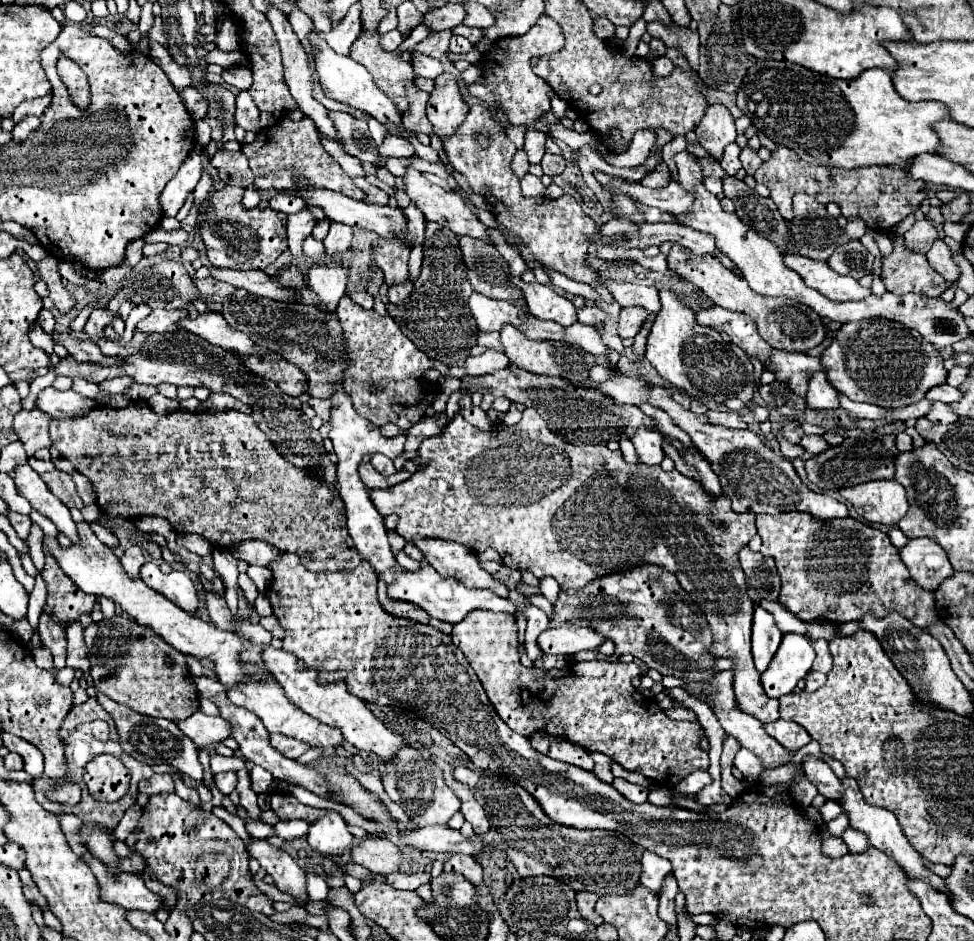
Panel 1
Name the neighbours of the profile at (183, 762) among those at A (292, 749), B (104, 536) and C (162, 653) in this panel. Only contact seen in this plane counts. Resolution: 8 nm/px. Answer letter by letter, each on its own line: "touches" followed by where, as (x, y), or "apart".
A: apart
B: apart
C: touches (134, 709)

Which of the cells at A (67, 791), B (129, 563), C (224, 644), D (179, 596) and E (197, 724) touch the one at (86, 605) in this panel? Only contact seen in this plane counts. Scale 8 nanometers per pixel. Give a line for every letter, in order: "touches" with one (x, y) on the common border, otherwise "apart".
A: apart
B: apart
C: touches (70, 577)
D: apart
E: apart

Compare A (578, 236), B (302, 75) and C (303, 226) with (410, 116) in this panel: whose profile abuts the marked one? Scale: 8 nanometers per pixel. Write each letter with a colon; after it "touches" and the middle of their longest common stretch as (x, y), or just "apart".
A: touches (444, 151)
B: apart
C: apart

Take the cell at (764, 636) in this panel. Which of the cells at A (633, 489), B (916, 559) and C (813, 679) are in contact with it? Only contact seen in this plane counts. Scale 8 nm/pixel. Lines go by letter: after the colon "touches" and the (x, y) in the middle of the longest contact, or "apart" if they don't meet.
A: touches (750, 641)
B: apart
C: apart

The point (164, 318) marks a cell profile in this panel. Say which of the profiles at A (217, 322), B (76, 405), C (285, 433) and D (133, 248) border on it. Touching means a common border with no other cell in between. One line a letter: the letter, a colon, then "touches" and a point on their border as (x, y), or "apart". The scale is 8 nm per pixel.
A: touches (180, 321)
B: apart
C: touches (164, 331)
D: apart

